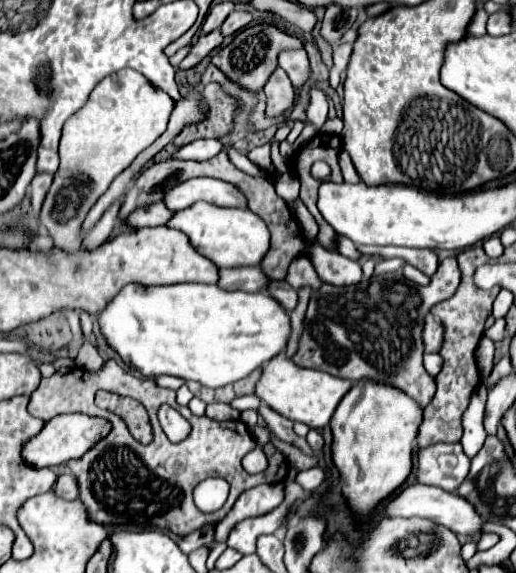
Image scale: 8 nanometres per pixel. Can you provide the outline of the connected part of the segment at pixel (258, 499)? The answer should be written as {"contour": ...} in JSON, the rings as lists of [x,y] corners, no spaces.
{"contour":[[[260,484],[240,494],[232,510],[224,516],[224,520],[218,522],[214,532],[214,542],[228,540],[228,534],[232,528],[246,520],[246,518],[258,518],[268,512],[272,512],[276,506],[280,506],[284,500],[284,484]]]}

